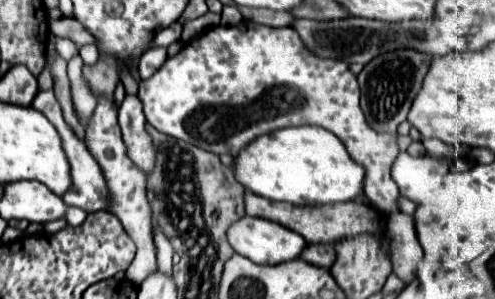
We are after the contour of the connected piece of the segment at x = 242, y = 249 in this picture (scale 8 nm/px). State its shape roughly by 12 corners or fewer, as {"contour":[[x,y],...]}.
{"contour":[[241,217],[227,239],[253,263],[293,261],[301,235],[267,219]]}

